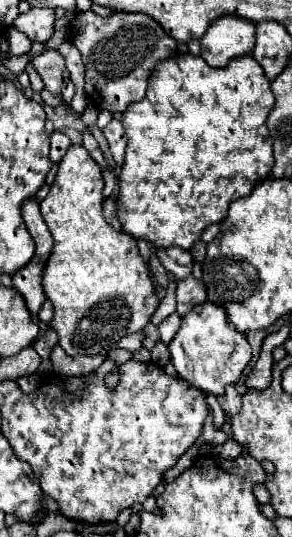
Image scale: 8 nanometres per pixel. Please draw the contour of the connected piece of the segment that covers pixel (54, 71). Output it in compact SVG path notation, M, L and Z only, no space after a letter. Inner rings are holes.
M44 49L40 55L30 59L36 73L42 77L46 89L54 95L60 95L62 89L62 71L64 71L64 57L60 51Z

